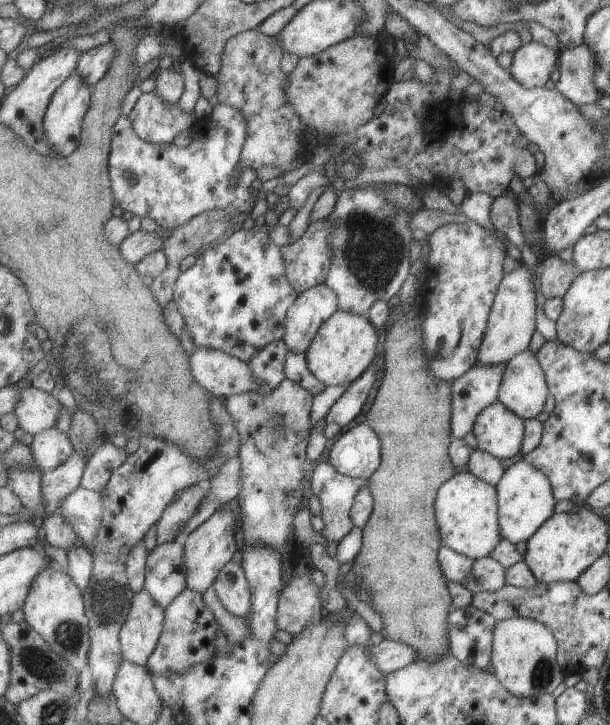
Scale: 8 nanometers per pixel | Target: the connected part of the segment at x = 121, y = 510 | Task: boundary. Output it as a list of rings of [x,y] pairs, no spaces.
[[[215,395],[211,400],[211,416],[215,426],[219,428],[219,448],[213,456],[207,458],[205,468],[199,466],[197,460],[193,462],[193,458],[185,454],[183,448],[177,446],[175,442],[145,436],[140,440],[137,451],[127,458],[127,462],[113,474],[101,492],[104,506],[103,520],[97,534],[97,546],[92,551],[95,572],[89,588],[84,592],[92,645],[89,667],[95,694],[103,696],[111,694],[123,664],[120,633],[127,623],[136,596],[127,575],[127,560],[131,550],[144,540],[151,526],[161,520],[161,516],[170,507],[178,492],[183,492],[192,485],[210,483],[229,460],[233,460],[237,454],[240,455],[241,434],[227,406],[227,397]]]

